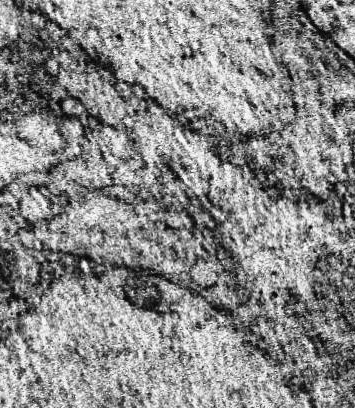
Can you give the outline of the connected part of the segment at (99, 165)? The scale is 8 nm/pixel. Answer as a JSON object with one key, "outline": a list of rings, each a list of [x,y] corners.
{"outline":[[[88,134],[88,142],[82,152],[66,162],[56,164],[46,172],[44,186],[56,196],[72,197],[84,190],[105,189],[112,184],[110,166],[100,154],[100,148],[92,134]]]}

